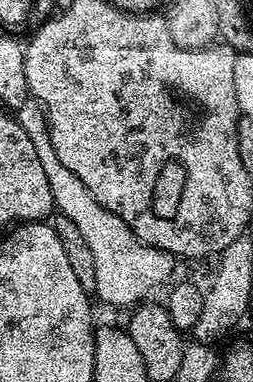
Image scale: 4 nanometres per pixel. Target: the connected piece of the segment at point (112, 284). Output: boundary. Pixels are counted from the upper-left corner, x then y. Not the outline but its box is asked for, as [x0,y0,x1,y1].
[18,102,178,308]

